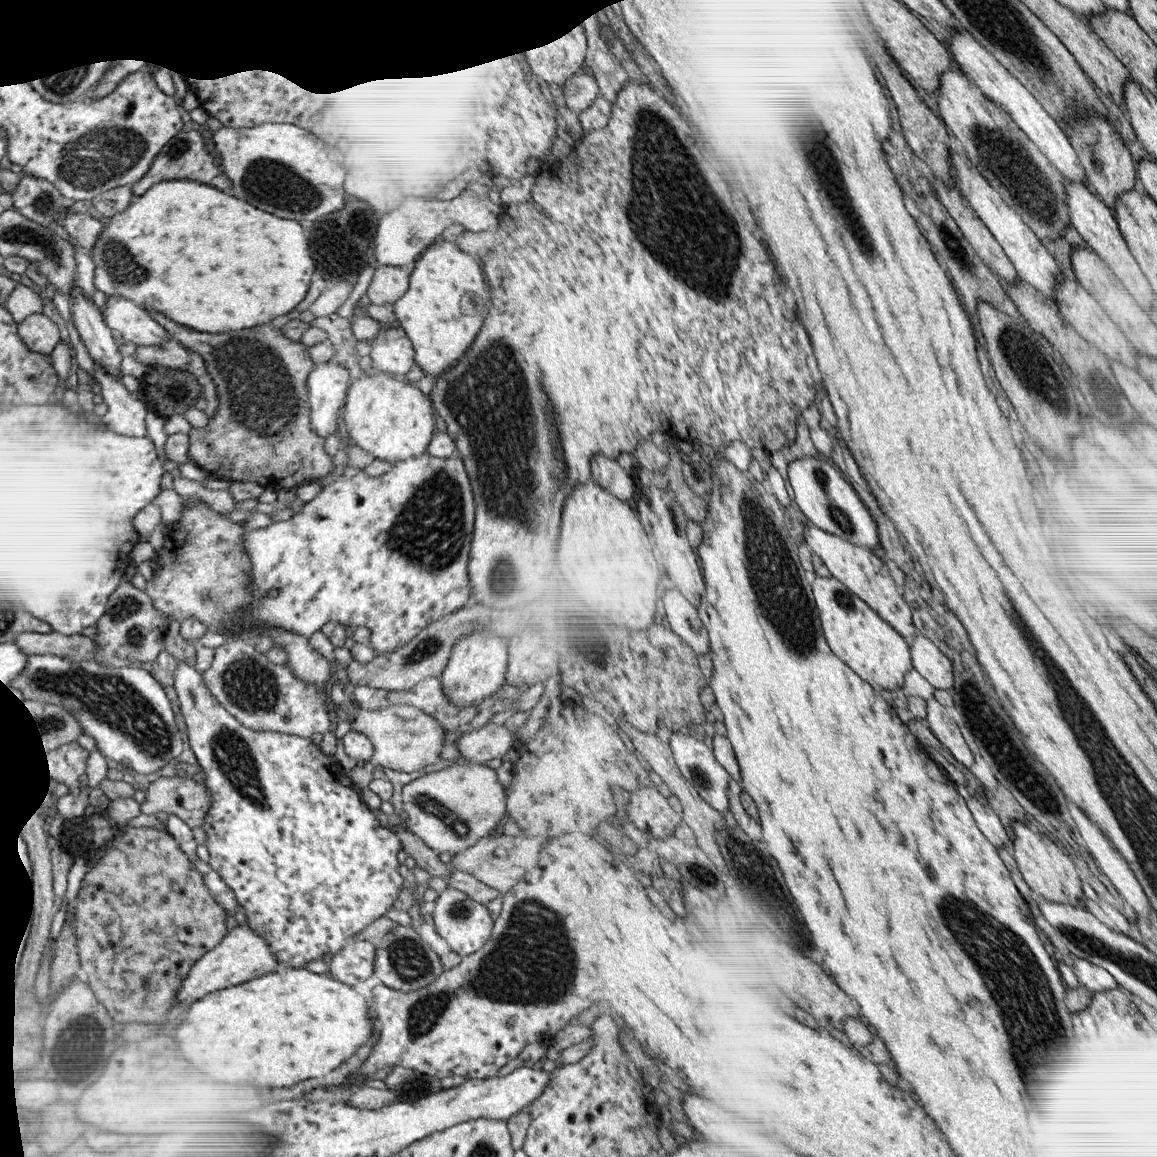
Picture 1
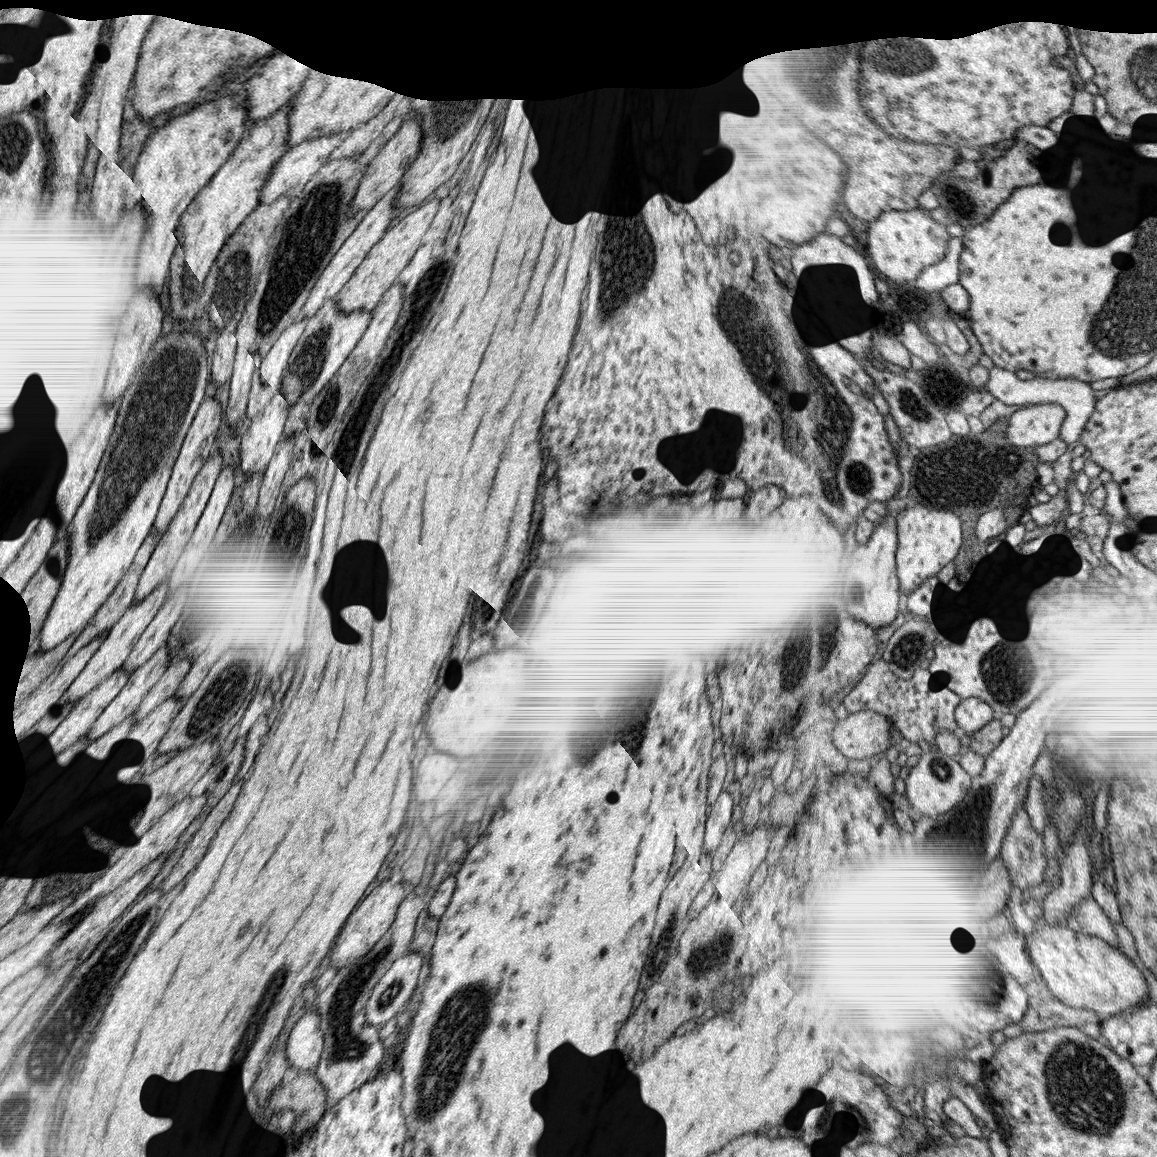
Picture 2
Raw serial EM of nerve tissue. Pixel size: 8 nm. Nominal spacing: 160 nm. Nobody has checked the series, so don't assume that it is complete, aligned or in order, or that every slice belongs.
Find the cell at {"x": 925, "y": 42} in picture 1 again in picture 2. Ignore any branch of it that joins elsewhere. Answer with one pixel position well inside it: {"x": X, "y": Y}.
{"x": 376, "y": 271}

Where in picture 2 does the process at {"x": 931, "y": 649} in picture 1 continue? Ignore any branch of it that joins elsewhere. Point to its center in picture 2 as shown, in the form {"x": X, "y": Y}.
{"x": 435, "y": 770}

